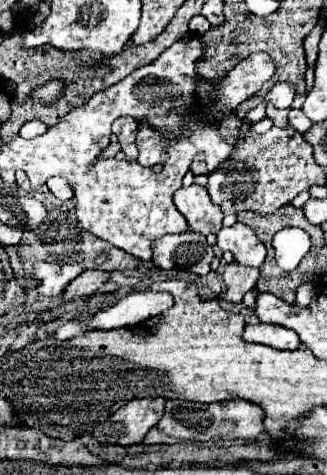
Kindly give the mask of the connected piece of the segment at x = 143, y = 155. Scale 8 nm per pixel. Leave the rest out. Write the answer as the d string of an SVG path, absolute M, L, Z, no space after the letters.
M140 124L138 128L138 138L136 138L136 146L138 146L138 164L142 166L156 166L156 164L164 164L166 162L166 140L162 140L158 136L158 132L154 132L148 124Z

